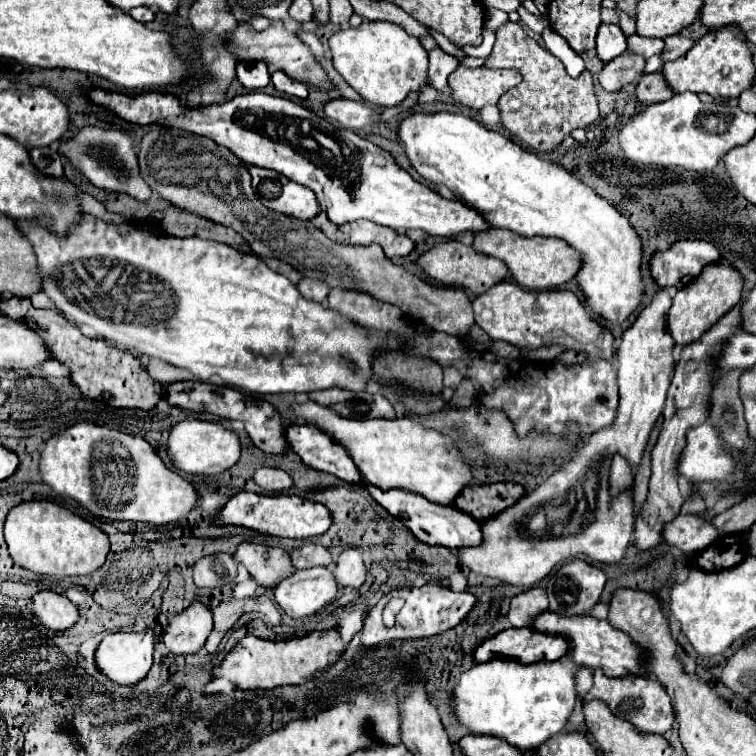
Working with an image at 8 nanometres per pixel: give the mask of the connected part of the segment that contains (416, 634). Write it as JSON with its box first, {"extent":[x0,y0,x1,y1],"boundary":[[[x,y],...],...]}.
{"extent":[395,583,479,639],"boundary":[[[427,583],[419,589],[413,589],[413,587],[401,589],[401,597],[405,597],[405,607],[397,615],[397,623],[395,623],[397,639],[423,639],[423,637],[433,637],[447,629],[453,629],[469,615],[469,611],[479,601],[471,593],[455,593],[449,587],[443,587],[439,583]]]}

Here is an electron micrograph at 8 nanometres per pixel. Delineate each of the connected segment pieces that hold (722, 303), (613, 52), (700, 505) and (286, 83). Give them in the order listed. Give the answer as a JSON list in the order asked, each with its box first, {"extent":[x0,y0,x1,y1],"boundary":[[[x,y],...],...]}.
[{"extent":[667,263,743,345],"boundary":[[[725,263],[707,265],[697,279],[689,281],[673,297],[673,305],[667,311],[667,331],[673,337],[673,341],[677,345],[689,345],[701,339],[705,331],[709,331],[727,311],[731,311],[741,301],[741,289],[743,279],[735,267]]]},{"extent":[597,25,627,63],"boundary":[[[601,25],[597,35],[597,57],[603,63],[609,63],[617,55],[621,55],[627,49],[627,39],[617,25]]]},{"extent":[681,495,707,515],"boundary":[[[693,495],[689,501],[683,503],[683,509],[681,509],[681,515],[689,515],[689,513],[693,513],[693,515],[705,515],[707,513],[705,501],[699,499],[697,495]]]},{"extent":[271,71,307,99],"boundary":[[[275,71],[271,75],[271,83],[275,85],[277,91],[281,91],[285,95],[291,95],[291,97],[297,97],[297,99],[307,99],[307,85],[301,83],[301,81],[295,81],[291,77],[287,77],[281,71]]]}]

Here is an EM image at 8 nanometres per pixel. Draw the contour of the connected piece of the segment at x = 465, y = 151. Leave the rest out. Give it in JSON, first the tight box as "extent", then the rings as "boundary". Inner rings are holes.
{"extent":[399,113,645,323],"boundary":[[[415,113],[409,115],[399,125],[399,137],[401,143],[405,145],[405,153],[411,165],[421,177],[425,177],[435,185],[447,185],[455,195],[455,199],[461,199],[463,203],[481,211],[483,215],[495,211],[495,227],[511,229],[523,237],[533,237],[533,235],[559,237],[567,241],[573,249],[581,251],[585,263],[575,279],[585,295],[585,303],[601,319],[609,323],[623,323],[637,311],[645,293],[643,275],[641,275],[643,243],[625,215],[621,215],[609,201],[601,199],[593,189],[581,183],[565,167],[525,151],[509,137],[491,131],[483,123],[465,115]]]}

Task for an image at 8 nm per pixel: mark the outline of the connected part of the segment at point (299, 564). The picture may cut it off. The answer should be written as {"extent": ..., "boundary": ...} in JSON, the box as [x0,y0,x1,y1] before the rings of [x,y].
{"extent":[291,543,331,569],"boundary":[[[309,543],[309,545],[297,547],[291,553],[291,561],[293,561],[295,569],[309,569],[309,567],[317,567],[317,565],[329,567],[331,565],[331,553],[323,545]]]}

